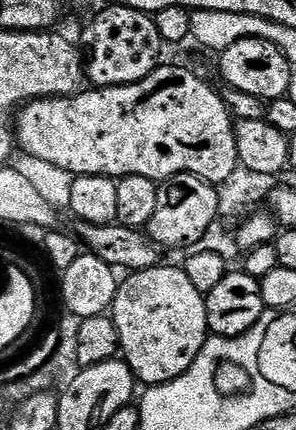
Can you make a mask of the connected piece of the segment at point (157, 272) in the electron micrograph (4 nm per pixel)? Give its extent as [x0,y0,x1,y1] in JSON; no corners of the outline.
[111,267,211,386]

